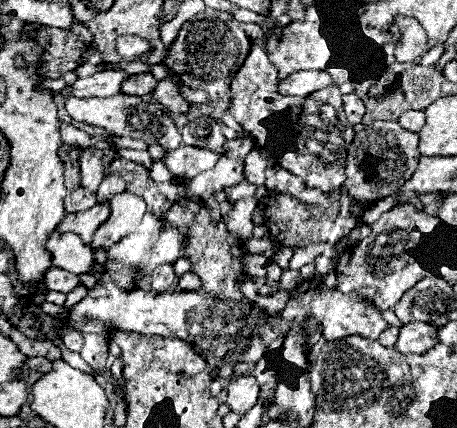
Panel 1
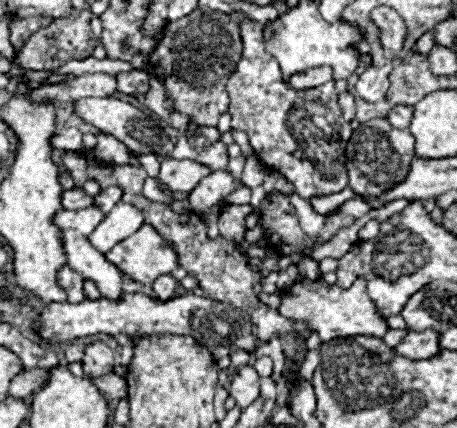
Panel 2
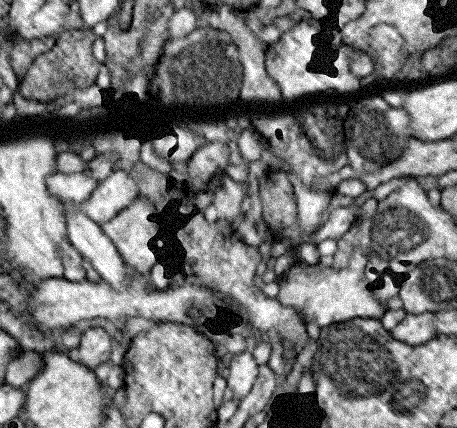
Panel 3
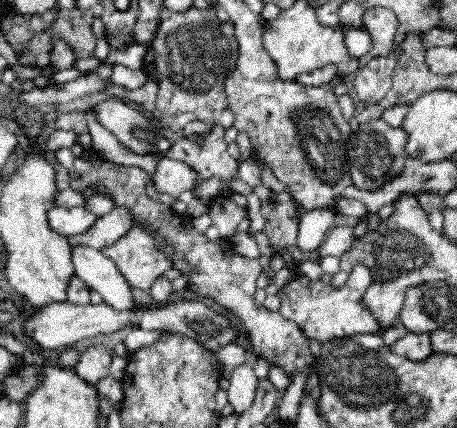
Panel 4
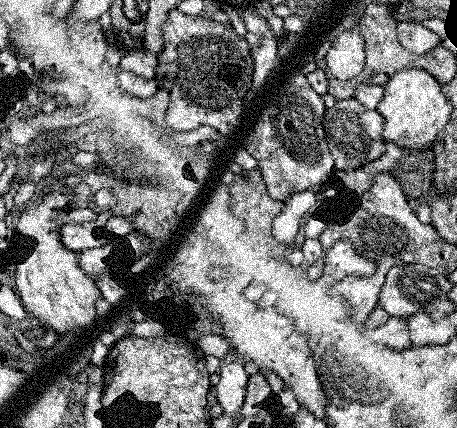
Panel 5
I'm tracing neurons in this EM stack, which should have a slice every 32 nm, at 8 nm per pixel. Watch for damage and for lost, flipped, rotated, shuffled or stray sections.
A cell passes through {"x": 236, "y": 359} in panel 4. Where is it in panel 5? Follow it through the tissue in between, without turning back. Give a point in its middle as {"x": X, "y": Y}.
{"x": 210, "y": 344}

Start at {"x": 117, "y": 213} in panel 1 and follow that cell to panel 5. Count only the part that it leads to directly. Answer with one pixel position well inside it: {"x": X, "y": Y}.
{"x": 94, "y": 261}

